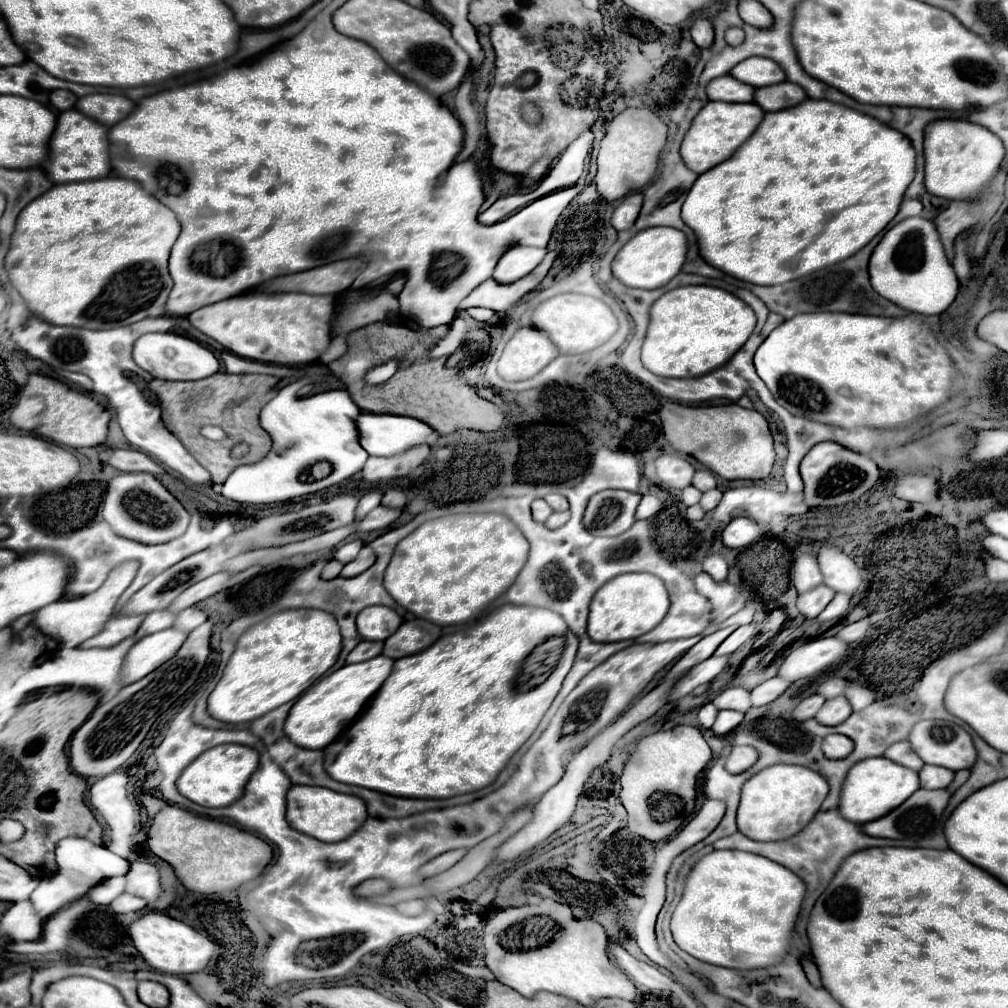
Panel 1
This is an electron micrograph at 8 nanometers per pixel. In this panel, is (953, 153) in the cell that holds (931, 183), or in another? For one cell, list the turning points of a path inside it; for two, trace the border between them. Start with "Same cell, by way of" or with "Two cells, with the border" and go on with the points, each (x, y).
Same cell, by way of (930, 171)

